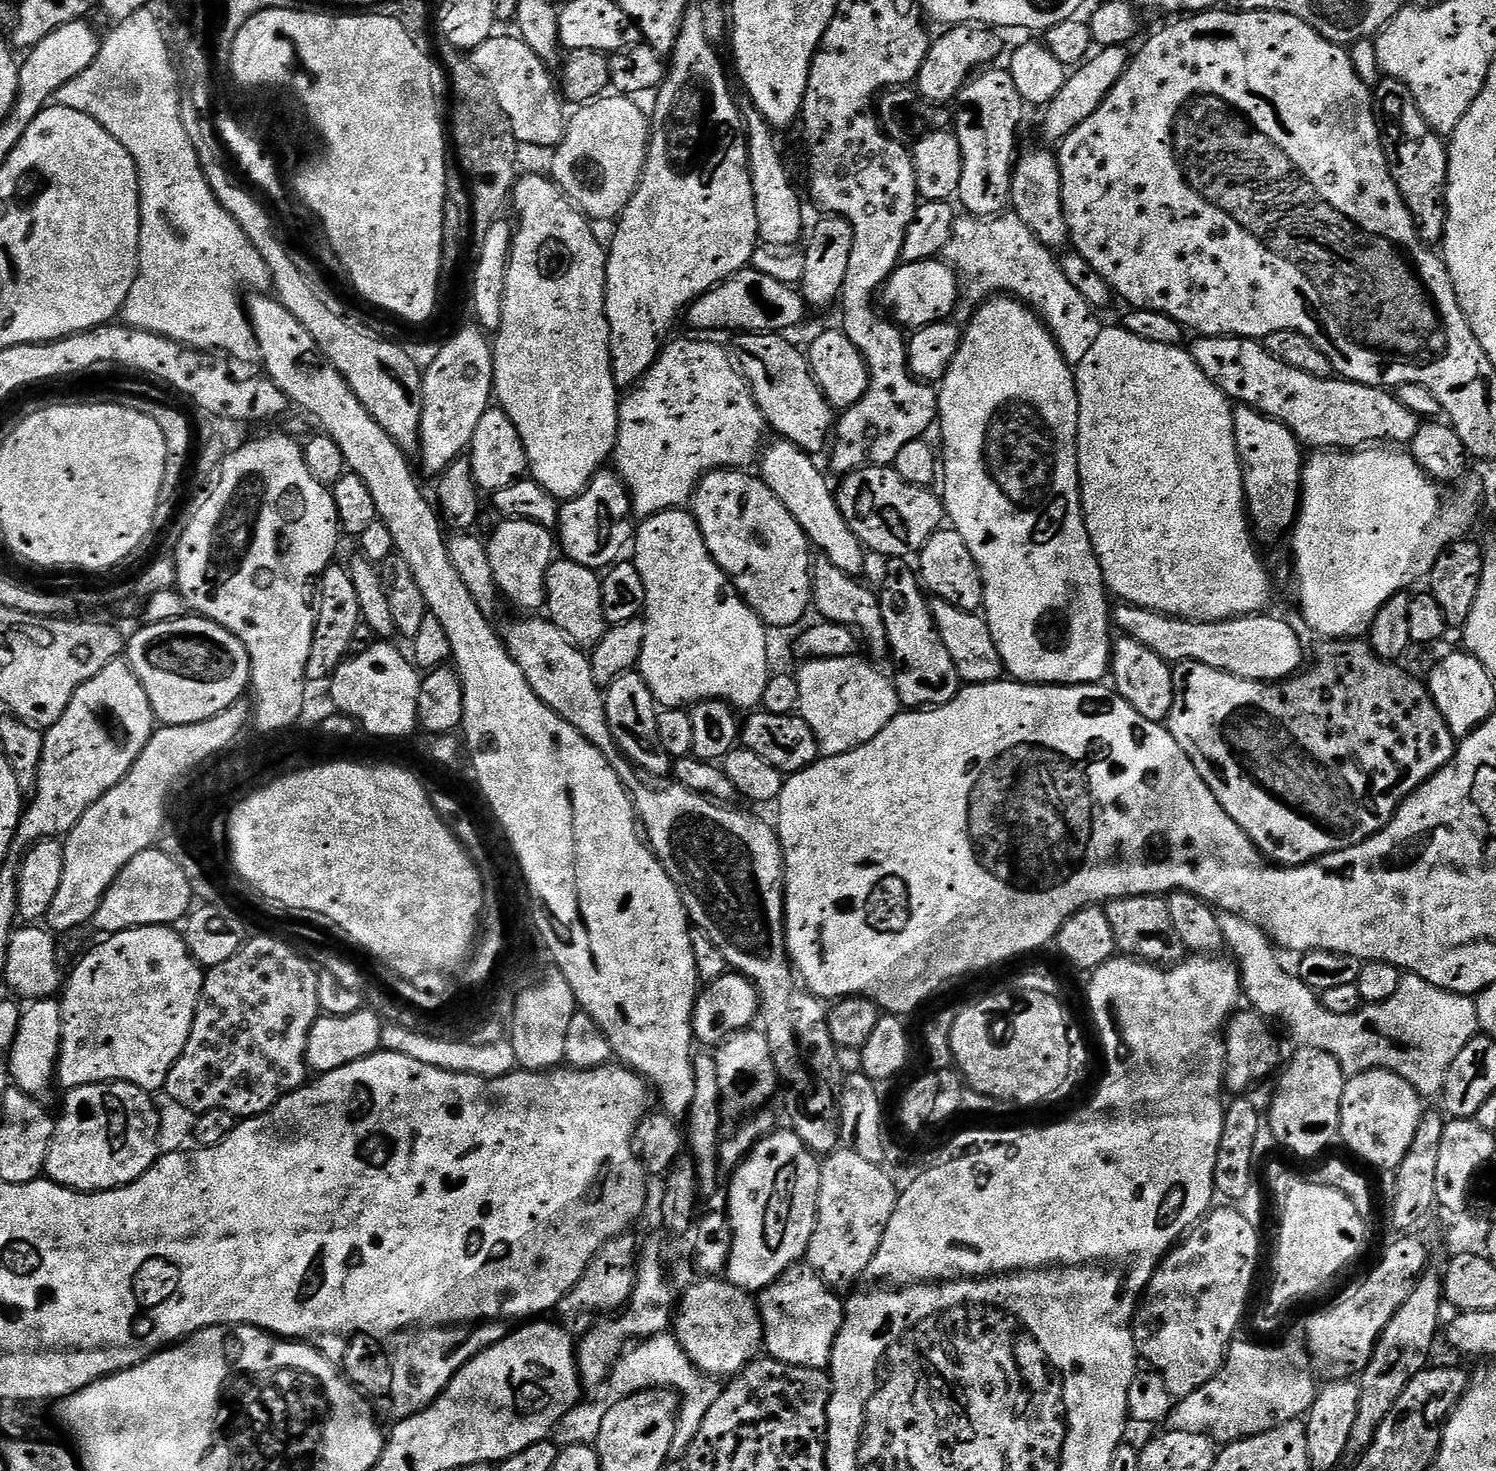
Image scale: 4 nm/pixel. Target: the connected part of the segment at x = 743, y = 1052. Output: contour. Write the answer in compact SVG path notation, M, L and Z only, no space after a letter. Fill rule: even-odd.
M756 1026L743 1028L741 1032L731 1032L714 1052L718 1070L718 1094L720 1109L725 1117L748 1118L759 1113L760 1108L778 1089L776 1063L770 1050L768 1036Z

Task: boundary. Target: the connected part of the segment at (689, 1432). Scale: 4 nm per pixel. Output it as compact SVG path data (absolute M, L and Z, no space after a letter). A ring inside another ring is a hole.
M672 1334L651 1336L648 1340L639 1341L635 1346L629 1347L612 1368L608 1379L595 1393L596 1400L585 1399L583 1402L577 1402L560 1419L558 1426L552 1431L550 1437L552 1443L559 1449L583 1444L595 1445L598 1434L602 1430L602 1418L606 1418L613 1403L636 1392L645 1392L647 1388L666 1388L679 1395L680 1419L674 1434L672 1451L676 1454L683 1453L696 1437L702 1418L717 1401L721 1387L713 1377L705 1375L696 1367L689 1355L684 1352L680 1341Z

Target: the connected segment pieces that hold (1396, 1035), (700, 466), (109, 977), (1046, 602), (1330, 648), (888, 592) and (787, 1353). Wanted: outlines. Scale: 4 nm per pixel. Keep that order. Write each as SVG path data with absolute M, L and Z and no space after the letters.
M1220 912L1222 938L1227 951L1232 951L1234 963L1240 970L1240 986L1245 1001L1249 1000L1251 1011L1256 1012L1269 1022L1281 1024L1302 1048L1313 1048L1330 1054L1342 1066L1345 1077L1357 1076L1368 1068L1385 1068L1410 1082L1414 1090L1422 1098L1439 1097L1444 1091L1446 1070L1450 1070L1450 1062L1458 1058L1458 1050L1466 1046L1480 1031L1476 1002L1473 997L1463 996L1457 992L1447 992L1422 978L1411 974L1401 975L1398 991L1394 998L1386 998L1381 1004L1364 1004L1354 1014L1330 1014L1322 1003L1321 997L1300 981L1299 975L1287 972L1276 957L1277 945L1268 933L1260 929L1260 925L1242 918L1237 912Z
M708 338L696 339L700 340L673 339L665 343L654 366L650 366L639 384L620 402L614 468L632 495L633 513L640 518L683 509L691 501L697 484L707 472L722 468L747 469L748 463L761 455L765 443L764 415L729 349L727 352L722 345L711 344Z
M151 924L145 928L131 928L125 932L111 933L97 948L92 948L80 960L80 965L67 977L66 983L62 988L62 1003L60 1013L64 1019L62 1026L62 1042L60 1043L60 1062L56 1066L58 1084L64 1087L64 1090L71 1090L78 1086L87 1084L111 1084L119 1082L121 1084L133 1084L138 1086L149 1094L156 1094L164 1087L168 1081L170 1070L174 1062L186 1050L186 1042L190 1038L190 1030L194 1026L194 1014L198 1006L198 998L202 994L204 985L205 969L193 958L188 943L184 941L183 935L175 927L165 926L163 924Z
M1000 294L989 298L972 319L967 321L962 332L960 349L950 366L950 370L938 388L940 415L938 432L944 435L942 448L942 499L947 519L951 527L962 534L962 542L974 554L974 562L980 567L980 577L984 583L984 607L982 615L994 634L994 646L1002 654L1002 662L1007 675L1013 681L1026 684L1099 684L1109 675L1114 643L1114 625L1110 593L1104 587L1104 575L1096 557L1090 534L1086 530L1084 511L1080 501L1080 471L1078 470L1078 390L1073 365L1062 354L1051 328L1029 305L1019 298Z
M1331 638L1320 642L1316 648L1316 661L1309 663L1299 674L1292 676L1289 680L1281 680L1267 684L1261 680L1247 680L1246 678L1238 678L1229 672L1222 670L1214 670L1210 666L1202 666L1202 662L1182 662L1175 665L1172 669L1172 677L1174 678L1174 706L1170 706L1170 714L1166 721L1168 733L1174 738L1174 742L1178 742L1178 746L1182 746L1182 754L1186 754L1186 758L1190 758L1190 762L1194 762L1194 770L1198 770L1198 774L1202 778L1202 782L1206 782L1206 786L1210 786L1210 790L1214 794L1214 798L1218 798L1218 802L1222 806L1222 810L1226 810L1226 814L1230 814L1230 818L1234 818L1234 822L1238 822L1238 826L1249 836L1254 842L1254 846L1259 852L1263 852L1269 861L1275 862L1280 866L1295 866L1297 864L1308 864L1317 856L1329 856L1332 852L1341 852L1350 846L1358 846L1362 842L1366 842L1366 838L1370 838L1374 834L1378 834L1378 830L1382 830L1392 820L1394 815L1400 808L1400 803L1410 795L1411 792L1417 792L1424 783L1438 770L1442 770L1447 764L1452 763L1453 756L1456 755L1458 747L1457 737L1453 736L1452 731L1446 726L1446 722L1442 718L1442 714L1438 710L1438 706L1432 701L1432 696L1428 692L1428 685L1423 679L1420 680L1416 676L1411 676L1404 668L1399 668L1399 663L1384 660L1372 649L1371 643L1365 642L1360 638L1345 638L1342 640L1333 640Z
M893 559L889 564L892 565L884 576L884 585L878 588L878 595L882 622L888 635L890 660L896 663L896 693L905 709L935 708L954 699L960 693L962 681L954 666L954 658L950 658L950 650L946 650L946 642L942 642L919 575L913 569L911 572L903 559Z
M793 1266L783 1272L771 1286L765 1288L758 1296L767 1355L773 1360L780 1360L790 1366L827 1369L831 1365L832 1351L844 1321L845 1301L839 1300L836 1296L839 1295L829 1288L828 1283L811 1266Z

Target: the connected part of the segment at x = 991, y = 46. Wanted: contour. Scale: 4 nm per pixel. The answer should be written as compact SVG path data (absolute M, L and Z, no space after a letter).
M952 26L945 36L940 36L928 45L928 53L922 62L922 70L916 75L914 84L919 95L930 104L941 106L955 101L959 92L964 89L970 77L977 70L984 70L993 63L1000 52L1000 40L995 31L988 26Z

